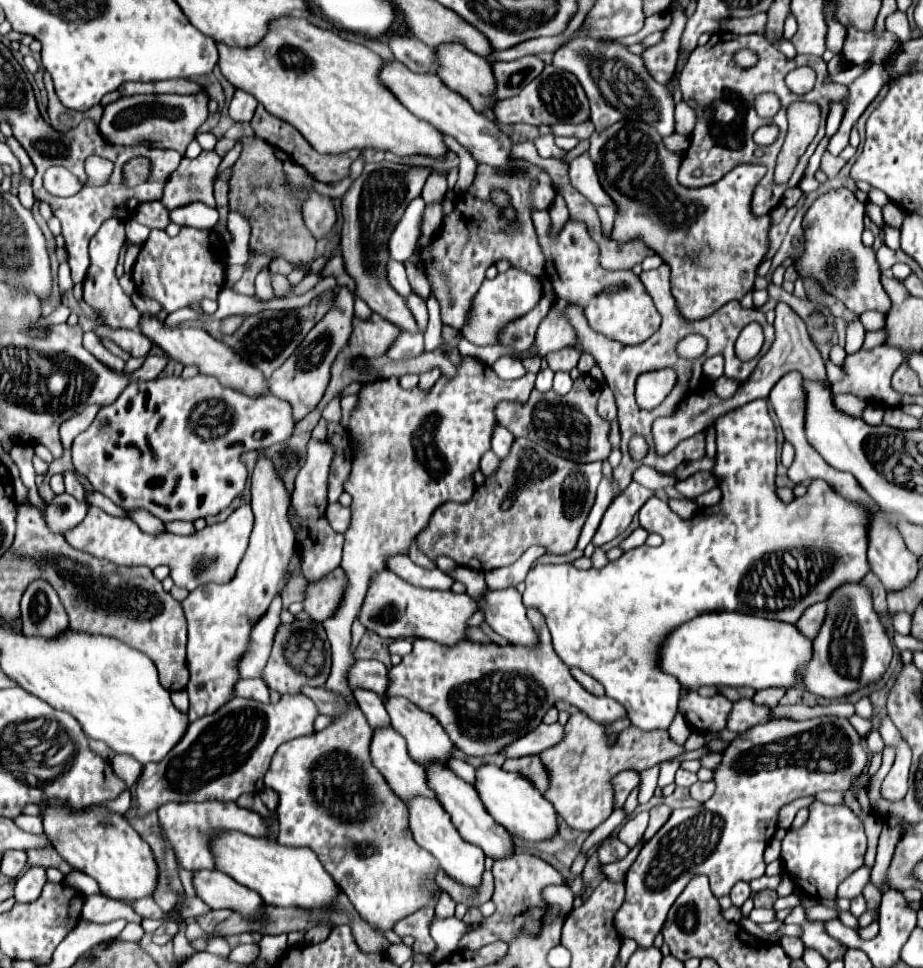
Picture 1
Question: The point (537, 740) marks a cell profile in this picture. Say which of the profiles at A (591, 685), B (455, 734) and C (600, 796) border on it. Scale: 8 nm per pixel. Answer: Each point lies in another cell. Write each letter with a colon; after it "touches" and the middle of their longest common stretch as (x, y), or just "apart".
A: apart
B: touches (520, 737)
C: touches (554, 744)

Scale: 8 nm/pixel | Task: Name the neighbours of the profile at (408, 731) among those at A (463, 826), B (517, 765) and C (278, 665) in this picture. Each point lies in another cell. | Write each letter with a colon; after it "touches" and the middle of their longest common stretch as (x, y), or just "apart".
A: touches (434, 761)
B: apart
C: apart

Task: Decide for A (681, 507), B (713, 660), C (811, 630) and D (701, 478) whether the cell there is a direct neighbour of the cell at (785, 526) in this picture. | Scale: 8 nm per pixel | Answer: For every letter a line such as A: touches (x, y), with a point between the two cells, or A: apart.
A: touches (679, 514)
B: touches (681, 624)
C: touches (806, 608)
D: touches (716, 476)

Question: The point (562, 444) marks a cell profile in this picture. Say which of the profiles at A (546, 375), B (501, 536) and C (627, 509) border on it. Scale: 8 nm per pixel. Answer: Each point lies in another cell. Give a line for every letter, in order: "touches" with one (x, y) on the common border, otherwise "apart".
A: touches (541, 390)
B: touches (557, 454)
C: apart

